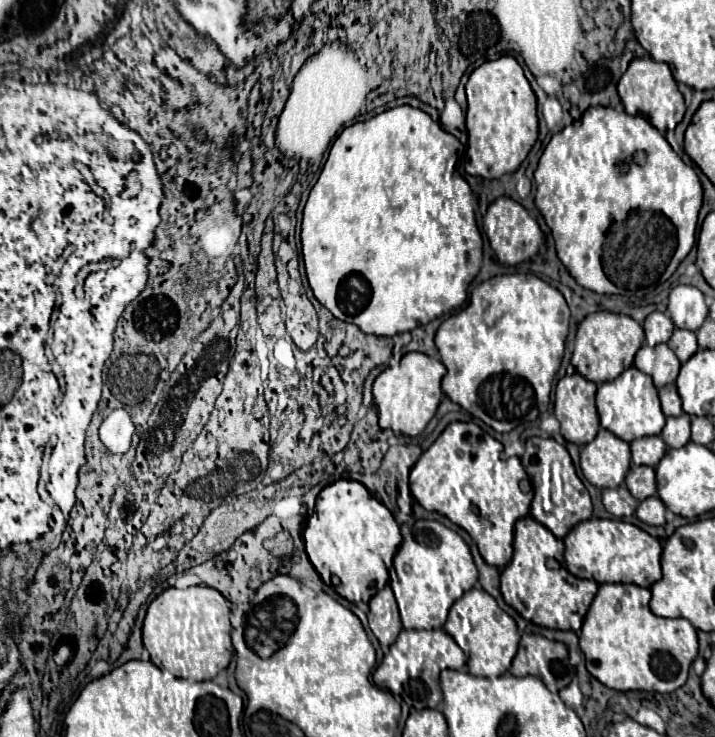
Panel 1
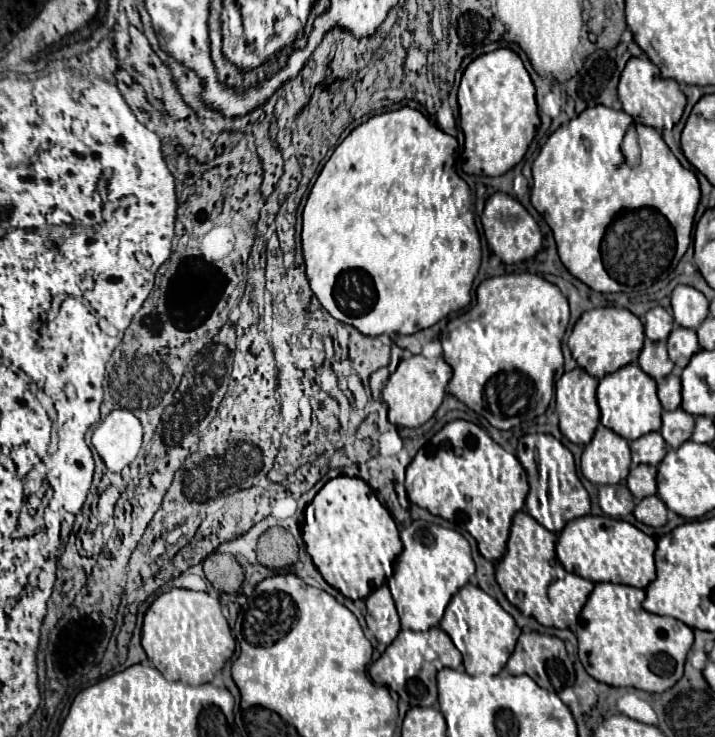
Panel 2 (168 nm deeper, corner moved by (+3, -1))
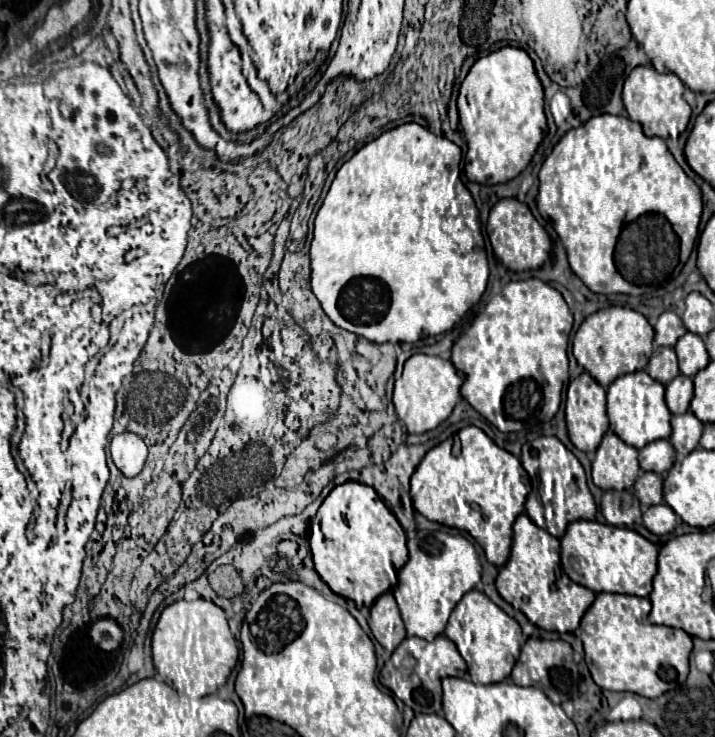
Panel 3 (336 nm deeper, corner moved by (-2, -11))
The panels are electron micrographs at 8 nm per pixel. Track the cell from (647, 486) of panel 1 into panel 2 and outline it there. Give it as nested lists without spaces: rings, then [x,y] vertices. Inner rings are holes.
[[[633,466],[631,468],[631,472],[627,476],[627,486],[637,500],[657,494],[655,474],[657,474],[655,466]]]

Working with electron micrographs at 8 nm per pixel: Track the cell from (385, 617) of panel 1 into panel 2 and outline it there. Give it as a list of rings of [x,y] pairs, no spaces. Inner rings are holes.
[[[387,584],[379,586],[365,602],[367,628],[371,630],[371,634],[379,642],[391,644],[395,640],[395,636],[399,634],[401,624],[399,624],[399,618],[397,618],[397,610],[395,610],[395,602],[391,598],[389,586]]]

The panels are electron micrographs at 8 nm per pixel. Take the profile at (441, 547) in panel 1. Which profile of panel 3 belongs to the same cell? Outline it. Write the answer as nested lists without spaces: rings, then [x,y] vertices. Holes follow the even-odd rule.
[[[418,532],[414,540],[408,540],[408,550],[410,550],[410,558],[404,564],[404,568],[400,568],[398,572],[398,583],[393,589],[393,595],[402,612],[402,620],[408,636],[434,640],[444,632],[448,616],[454,610],[454,606],[460,602],[460,598],[480,582],[482,566],[478,562],[474,544],[470,540],[466,540],[464,536],[450,536],[446,532],[432,532],[432,534]]]

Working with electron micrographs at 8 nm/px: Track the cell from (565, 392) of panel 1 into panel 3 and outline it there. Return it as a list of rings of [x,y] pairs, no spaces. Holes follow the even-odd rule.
[[[588,372],[580,374],[578,378],[570,380],[566,392],[566,424],[572,444],[582,452],[594,452],[608,430],[608,416],[606,416],[606,390],[600,386]]]

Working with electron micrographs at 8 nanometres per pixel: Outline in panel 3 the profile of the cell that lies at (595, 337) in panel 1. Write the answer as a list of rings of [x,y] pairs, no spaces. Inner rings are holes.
[[[610,306],[590,314],[582,322],[572,340],[572,348],[578,364],[598,384],[608,388],[618,376],[646,368],[652,356],[652,342],[654,342],[654,328],[650,326],[644,314],[622,306]]]

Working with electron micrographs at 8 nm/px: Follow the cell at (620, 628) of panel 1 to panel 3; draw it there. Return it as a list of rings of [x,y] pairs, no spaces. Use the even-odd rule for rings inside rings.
[[[600,592],[582,616],[578,636],[584,644],[590,674],[600,688],[658,698],[686,680],[692,638],[684,630],[650,624],[648,612],[648,598]]]

